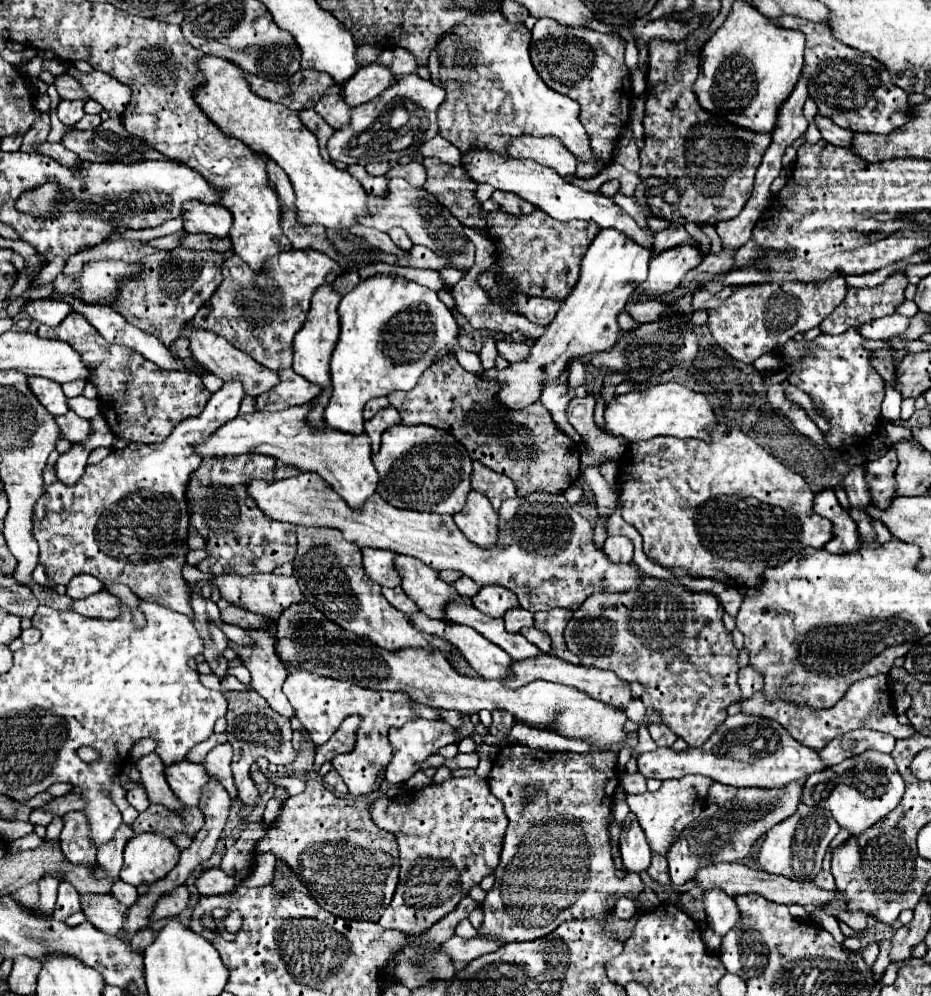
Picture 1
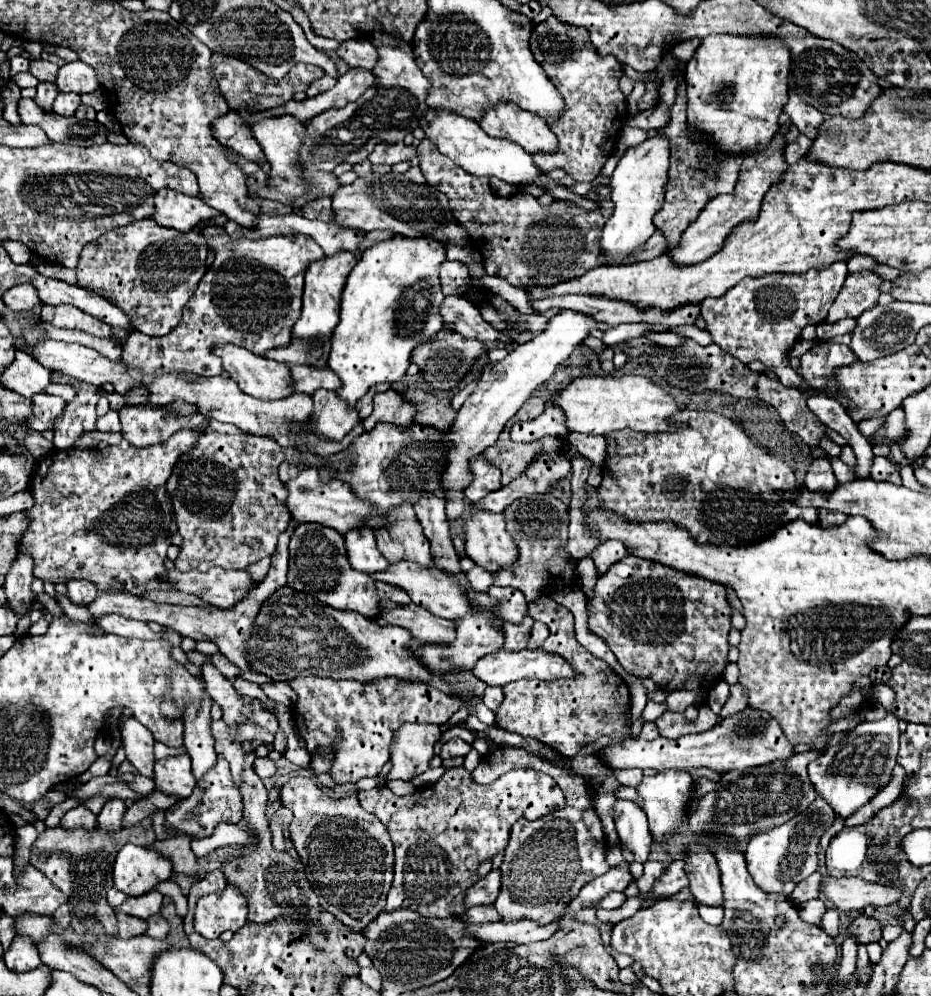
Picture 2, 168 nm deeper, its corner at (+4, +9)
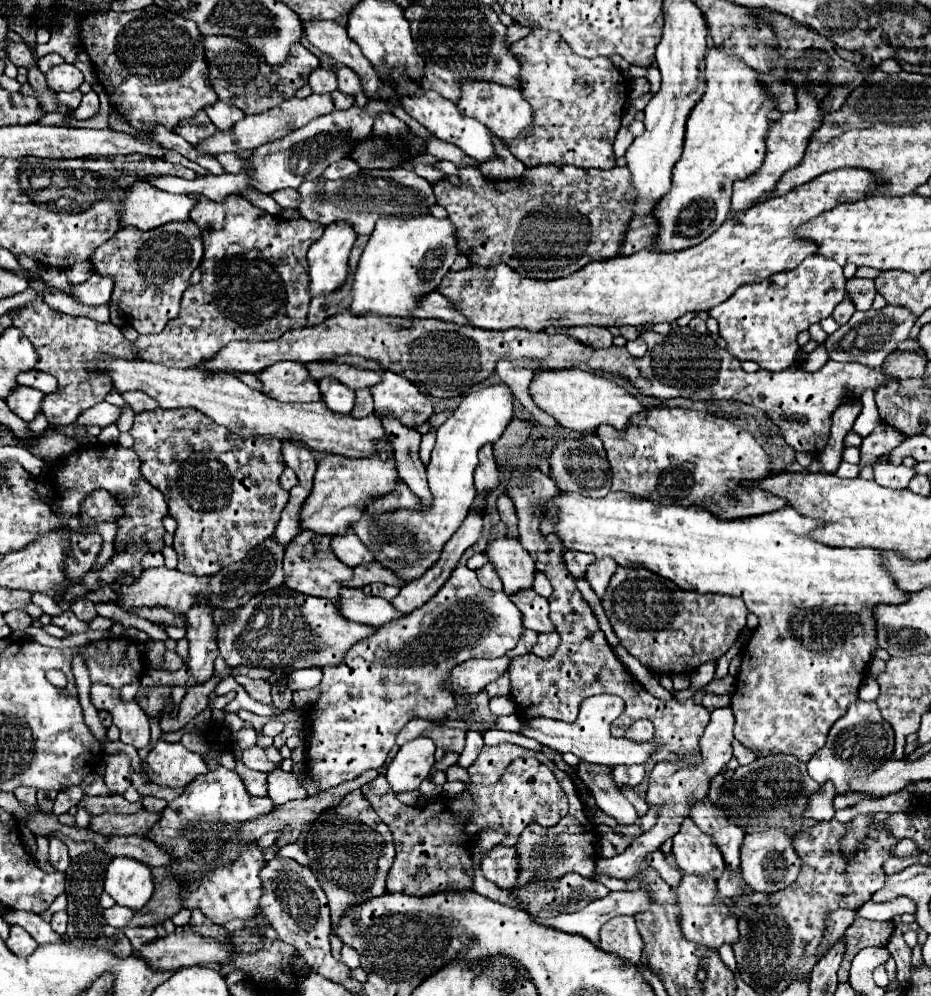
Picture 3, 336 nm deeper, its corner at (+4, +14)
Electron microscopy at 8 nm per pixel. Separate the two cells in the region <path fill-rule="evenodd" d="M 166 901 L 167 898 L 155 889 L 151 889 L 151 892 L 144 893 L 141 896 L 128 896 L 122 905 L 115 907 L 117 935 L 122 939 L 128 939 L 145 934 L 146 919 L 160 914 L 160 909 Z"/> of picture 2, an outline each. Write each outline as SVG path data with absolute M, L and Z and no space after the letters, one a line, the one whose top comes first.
M151 889L151 892L144 893L144 895L141 896L128 896L128 899L126 899L122 905L115 907L115 910L146 920L150 916L160 914L160 909L162 909L166 901L167 898L165 898L162 893Z
M117 911L115 915L117 918L117 935L122 939L145 934L147 929L146 920Z

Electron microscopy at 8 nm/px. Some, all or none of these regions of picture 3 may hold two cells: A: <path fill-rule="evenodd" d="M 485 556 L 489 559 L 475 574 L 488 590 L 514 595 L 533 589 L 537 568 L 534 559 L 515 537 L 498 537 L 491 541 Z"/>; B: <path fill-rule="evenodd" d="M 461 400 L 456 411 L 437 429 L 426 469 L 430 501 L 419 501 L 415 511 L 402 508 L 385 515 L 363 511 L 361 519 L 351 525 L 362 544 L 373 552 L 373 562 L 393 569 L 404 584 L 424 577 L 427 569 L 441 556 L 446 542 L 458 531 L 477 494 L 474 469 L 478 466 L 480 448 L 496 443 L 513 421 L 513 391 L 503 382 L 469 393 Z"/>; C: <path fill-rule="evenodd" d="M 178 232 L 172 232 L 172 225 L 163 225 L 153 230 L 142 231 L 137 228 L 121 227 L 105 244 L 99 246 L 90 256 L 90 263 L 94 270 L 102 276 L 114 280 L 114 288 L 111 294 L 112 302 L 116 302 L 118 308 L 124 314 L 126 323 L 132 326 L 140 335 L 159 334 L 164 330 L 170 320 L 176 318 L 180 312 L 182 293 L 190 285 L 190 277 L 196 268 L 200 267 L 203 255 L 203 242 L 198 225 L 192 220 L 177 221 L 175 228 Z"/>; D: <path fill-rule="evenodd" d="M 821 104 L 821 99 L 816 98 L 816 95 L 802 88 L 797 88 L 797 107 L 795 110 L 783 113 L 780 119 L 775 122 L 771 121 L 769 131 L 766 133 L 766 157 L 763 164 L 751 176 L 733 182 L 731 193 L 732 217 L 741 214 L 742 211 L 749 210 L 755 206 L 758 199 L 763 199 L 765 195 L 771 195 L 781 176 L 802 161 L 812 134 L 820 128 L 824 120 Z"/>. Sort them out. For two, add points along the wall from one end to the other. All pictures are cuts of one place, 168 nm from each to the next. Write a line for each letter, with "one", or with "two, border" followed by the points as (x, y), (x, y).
A: two, border (489, 563), (493, 565), (498, 578), (502, 582), (503, 590)
B: one
C: one
D: one

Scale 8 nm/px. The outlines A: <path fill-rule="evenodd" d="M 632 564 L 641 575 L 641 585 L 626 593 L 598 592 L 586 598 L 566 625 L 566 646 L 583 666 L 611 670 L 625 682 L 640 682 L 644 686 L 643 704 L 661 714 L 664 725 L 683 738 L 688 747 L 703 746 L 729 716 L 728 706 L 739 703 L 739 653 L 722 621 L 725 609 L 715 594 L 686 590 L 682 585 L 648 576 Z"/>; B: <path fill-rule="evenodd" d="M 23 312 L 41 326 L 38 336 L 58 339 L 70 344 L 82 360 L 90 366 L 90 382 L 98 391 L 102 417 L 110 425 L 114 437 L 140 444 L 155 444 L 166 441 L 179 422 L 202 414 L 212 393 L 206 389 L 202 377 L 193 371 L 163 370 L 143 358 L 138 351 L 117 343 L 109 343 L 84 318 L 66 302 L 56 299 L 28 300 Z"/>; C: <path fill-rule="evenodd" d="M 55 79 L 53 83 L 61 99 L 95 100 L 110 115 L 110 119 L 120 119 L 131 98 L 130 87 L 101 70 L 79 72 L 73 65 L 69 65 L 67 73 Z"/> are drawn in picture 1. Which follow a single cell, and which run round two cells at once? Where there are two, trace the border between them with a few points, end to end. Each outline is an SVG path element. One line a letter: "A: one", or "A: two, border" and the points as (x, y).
A: one
B: two, border (72, 311), (56, 325), (41, 324)
C: two, border (66, 73), (78, 82), (79, 87), (87, 98)

